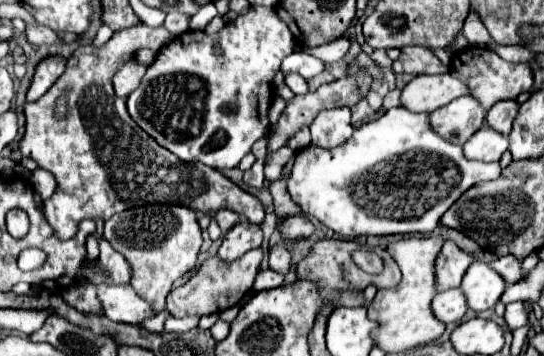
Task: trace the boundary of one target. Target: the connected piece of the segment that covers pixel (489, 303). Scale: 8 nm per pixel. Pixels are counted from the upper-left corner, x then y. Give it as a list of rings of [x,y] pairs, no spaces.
[[[473,262],[461,282],[461,290],[467,298],[467,304],[475,312],[493,308],[505,288],[507,282],[503,280],[503,276],[495,272],[487,262]]]

